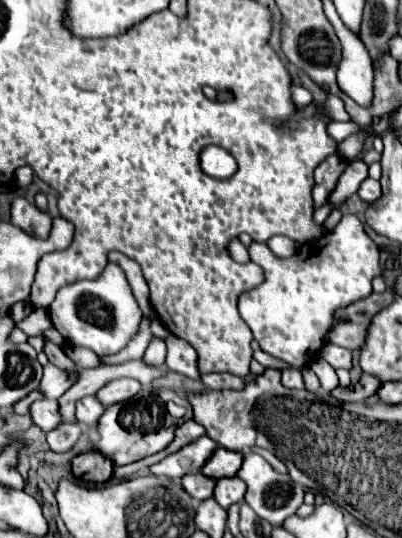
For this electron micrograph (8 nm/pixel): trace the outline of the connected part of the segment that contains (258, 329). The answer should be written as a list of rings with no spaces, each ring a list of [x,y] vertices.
[[[345,215],[334,230],[326,232],[322,238],[306,242],[300,252],[292,258],[278,258],[266,244],[252,242],[248,248],[250,260],[256,262],[264,270],[264,282],[256,286],[256,290],[244,292],[238,300],[238,310],[244,322],[250,326],[254,340],[260,348],[280,358],[296,368],[306,368],[322,350],[326,342],[326,334],[332,330],[334,312],[338,308],[346,308],[352,302],[368,298],[372,294],[372,280],[380,276],[384,270],[380,266],[380,249],[367,235],[357,217]]]

